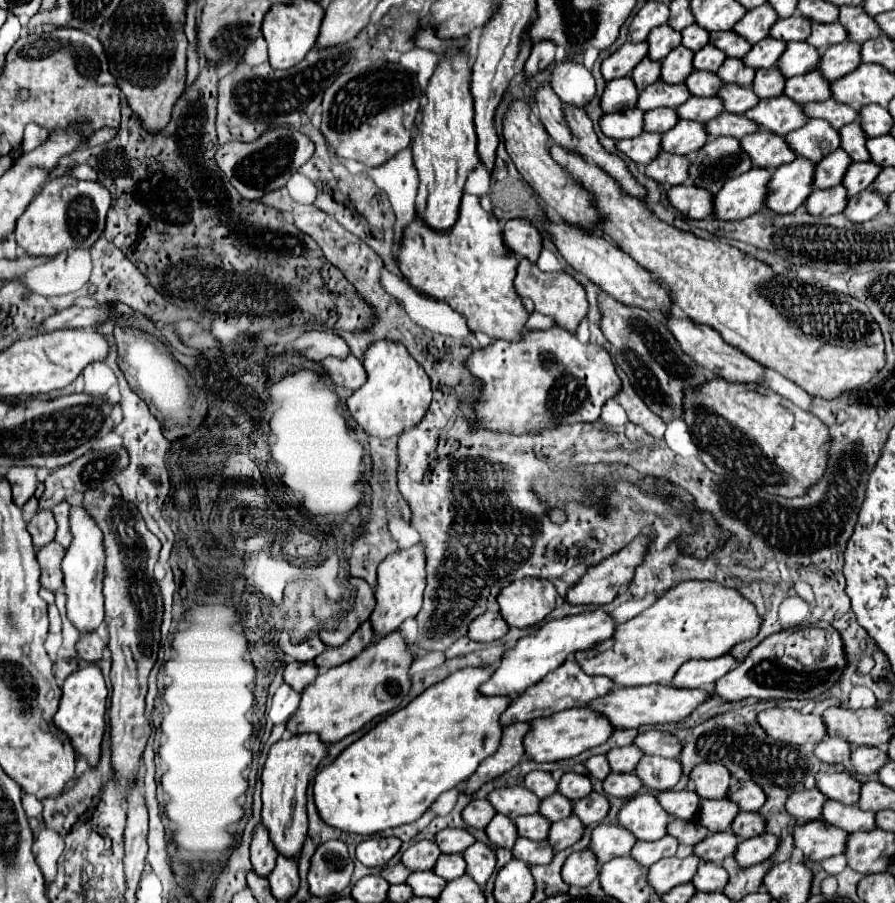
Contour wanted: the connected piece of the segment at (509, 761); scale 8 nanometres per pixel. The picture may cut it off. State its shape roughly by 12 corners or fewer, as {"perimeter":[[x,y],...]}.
{"perimeter":[[528,723],[504,727],[496,753],[464,783],[472,797],[484,783],[510,771],[524,757]]}

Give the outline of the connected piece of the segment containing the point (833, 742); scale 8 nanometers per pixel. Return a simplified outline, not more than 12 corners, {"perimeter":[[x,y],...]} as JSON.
{"perimeter":[[842,737],[822,739],[814,755],[824,763],[846,763],[852,745]]}

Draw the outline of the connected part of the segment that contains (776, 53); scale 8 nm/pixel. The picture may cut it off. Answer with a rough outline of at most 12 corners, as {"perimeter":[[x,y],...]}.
{"perimeter":[[766,37],[742,61],[756,69],[770,67],[782,57],[784,41]]}

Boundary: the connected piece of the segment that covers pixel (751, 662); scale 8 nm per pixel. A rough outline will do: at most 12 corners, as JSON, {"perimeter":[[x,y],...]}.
{"perimeter":[[836,629],[756,645],[712,699],[810,699],[846,667]]}

